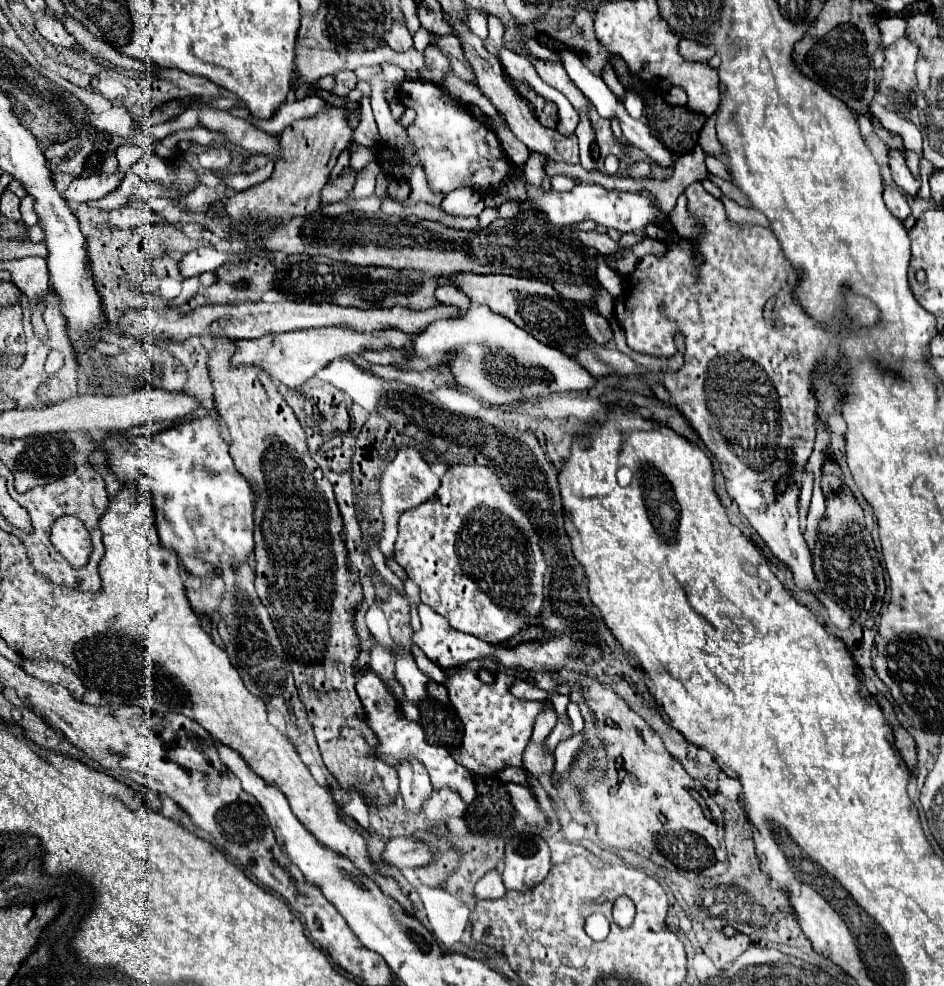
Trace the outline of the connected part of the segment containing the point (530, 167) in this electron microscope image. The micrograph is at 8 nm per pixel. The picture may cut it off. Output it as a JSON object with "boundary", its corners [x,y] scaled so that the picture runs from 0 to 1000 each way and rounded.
{"boundary":[[[561,155],[561,161],[557,163],[555,169],[557,182],[566,188],[572,188],[574,192],[583,190],[583,177],[578,175],[578,165],[585,165],[585,161],[576,159],[576,155]]]}

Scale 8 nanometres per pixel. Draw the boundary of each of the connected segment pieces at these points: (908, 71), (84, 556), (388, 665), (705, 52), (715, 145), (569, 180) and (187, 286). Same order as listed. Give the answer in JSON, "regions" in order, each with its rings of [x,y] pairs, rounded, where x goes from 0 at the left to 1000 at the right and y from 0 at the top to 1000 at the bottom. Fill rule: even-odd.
{"regions":[[[[962,35],[951,38],[943,48],[936,50],[936,66],[934,66],[934,80],[932,80],[932,94],[939,98],[941,109],[953,113],[960,121],[968,113],[968,104],[964,102],[964,94],[972,94],[972,80],[970,80],[970,64],[977,52],[968,40]],[[949,94],[958,98],[958,104],[949,100]]],[[[76,522],[61,524],[55,530],[53,545],[55,545],[55,553],[59,555],[59,559],[78,577],[89,575],[93,571],[93,565],[97,561],[97,547],[95,547],[93,537],[83,524],[76,524]]],[[[394,646],[394,656],[392,656],[392,676],[394,676],[396,683],[403,683],[403,689],[413,695],[415,703],[422,709],[428,707],[426,697],[417,691],[417,672],[415,672],[415,666],[413,666],[413,662],[396,646]]],[[[722,40],[718,50],[720,50],[720,56],[729,62],[750,62],[756,56],[754,48],[744,48],[744,46],[739,46],[737,42],[731,42],[731,40]]],[[[752,119],[748,123],[748,127],[744,129],[742,137],[739,137],[739,147],[746,151],[748,157],[756,157],[761,161],[767,161],[767,155],[765,155],[765,147],[758,139],[758,131],[756,131],[756,119]]],[[[587,177],[585,180],[585,192],[602,194],[602,192],[606,192],[610,188],[612,188],[612,184],[608,180],[602,180],[602,177]]],[[[216,277],[216,279],[210,279],[210,281],[197,283],[197,285],[195,285],[195,291],[193,291],[193,297],[184,303],[184,309],[182,309],[182,311],[195,309],[195,307],[197,307],[199,303],[203,303],[212,293],[222,291],[227,285],[229,285],[229,279],[227,279],[227,277]]]]}

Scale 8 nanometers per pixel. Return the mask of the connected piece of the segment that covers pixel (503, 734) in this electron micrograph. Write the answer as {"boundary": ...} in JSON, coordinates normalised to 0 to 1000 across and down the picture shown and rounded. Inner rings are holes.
{"boundary":[[[506,666],[502,670],[481,676],[481,683],[470,693],[470,697],[475,699],[477,713],[483,719],[483,723],[492,735],[489,754],[477,758],[475,762],[479,764],[481,772],[487,772],[487,776],[492,776],[498,784],[502,784],[506,788],[525,788],[536,778],[555,776],[555,768],[553,768],[555,760],[559,758],[559,754],[564,749],[566,731],[568,731],[570,723],[576,721],[578,713],[549,709],[540,703],[540,695],[547,691],[555,691],[555,693],[568,697],[568,693],[564,689],[551,687],[553,681],[555,681],[555,676],[536,676],[525,666]],[[517,668],[525,674],[525,681],[521,681],[521,685],[523,685],[521,693],[513,693],[506,687],[508,678],[513,678],[513,670],[517,670]]]}

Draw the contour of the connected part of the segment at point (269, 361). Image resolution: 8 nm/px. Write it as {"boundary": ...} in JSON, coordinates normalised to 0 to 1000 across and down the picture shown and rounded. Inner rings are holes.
{"boundary":[[[364,330],[352,332],[335,332],[335,334],[320,334],[320,336],[303,336],[303,338],[286,338],[275,344],[258,344],[252,346],[252,356],[246,362],[246,370],[275,370],[288,380],[292,390],[318,392],[331,380],[335,380],[341,372],[352,368],[358,362],[367,360],[381,360],[390,354],[411,354],[409,350],[417,350],[415,354],[424,354],[424,350],[434,350],[441,344],[441,338],[424,338],[424,334],[403,334],[394,338],[379,338]]]}

